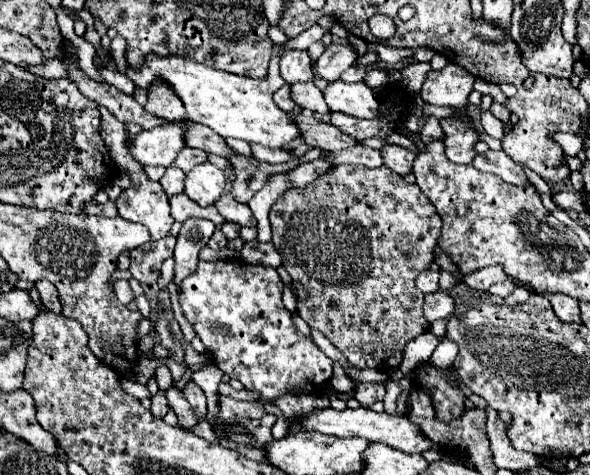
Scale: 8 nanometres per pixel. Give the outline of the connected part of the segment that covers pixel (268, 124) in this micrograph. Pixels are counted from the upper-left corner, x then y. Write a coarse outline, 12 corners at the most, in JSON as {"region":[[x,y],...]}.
{"region":[[274,46],[262,80],[190,58],[144,56],[134,86],[164,80],[188,120],[222,138],[282,148],[298,128],[272,94]]}

